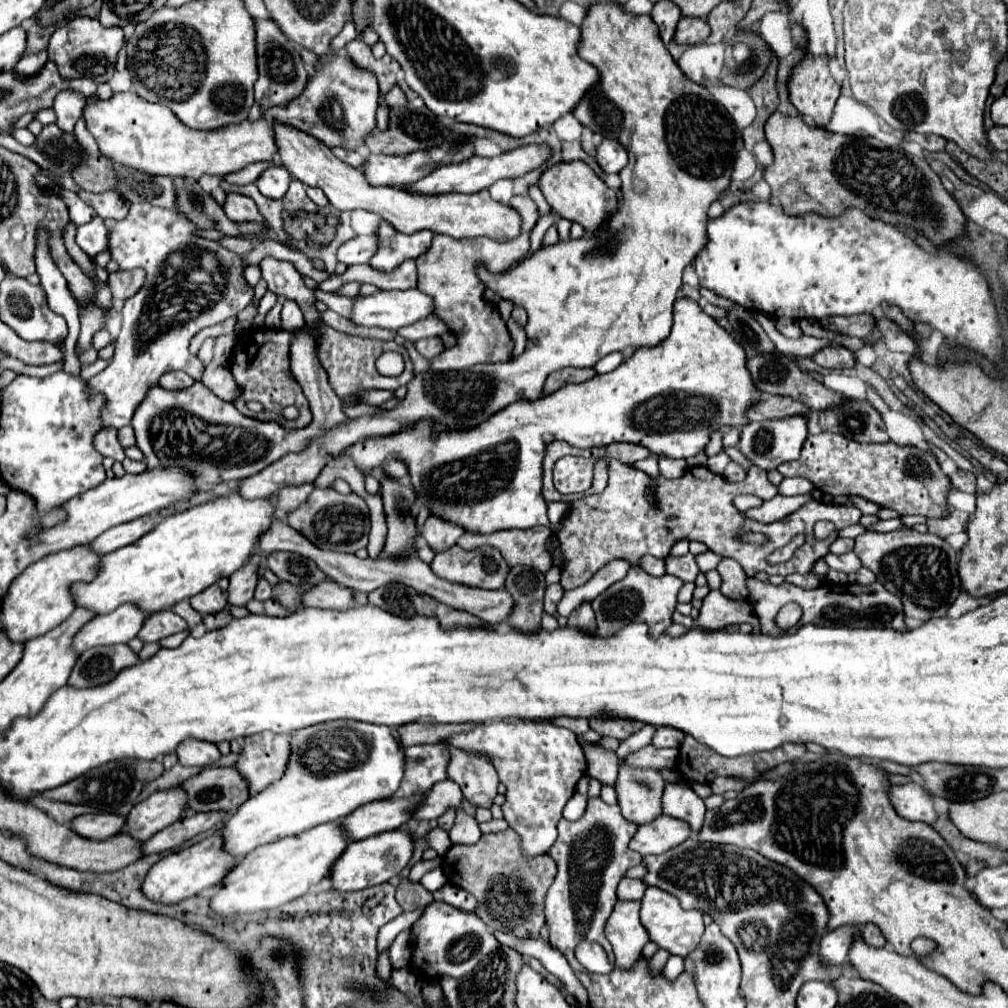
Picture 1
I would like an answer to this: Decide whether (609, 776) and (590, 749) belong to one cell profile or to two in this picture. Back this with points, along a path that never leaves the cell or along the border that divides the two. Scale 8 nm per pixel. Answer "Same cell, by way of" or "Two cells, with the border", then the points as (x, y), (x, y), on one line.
Same cell, by way of (605, 761)

